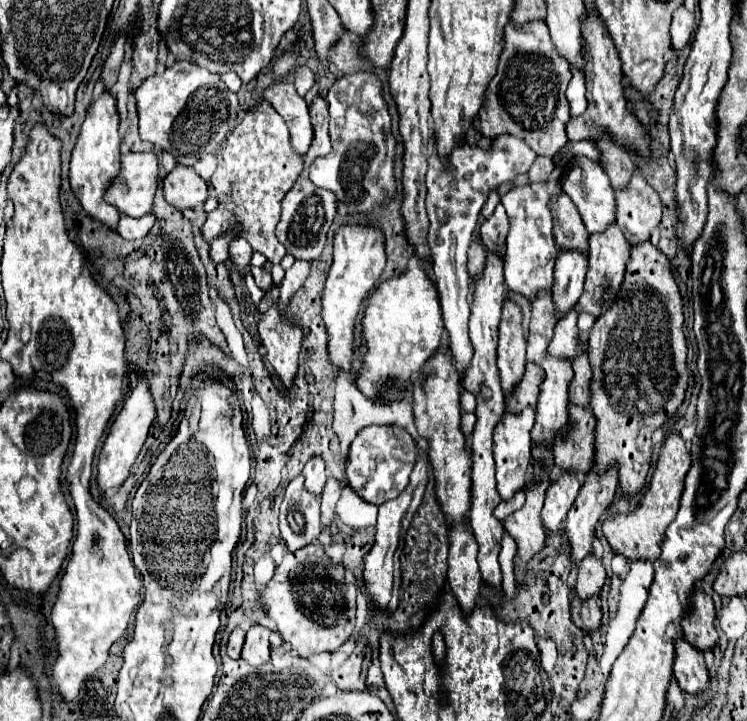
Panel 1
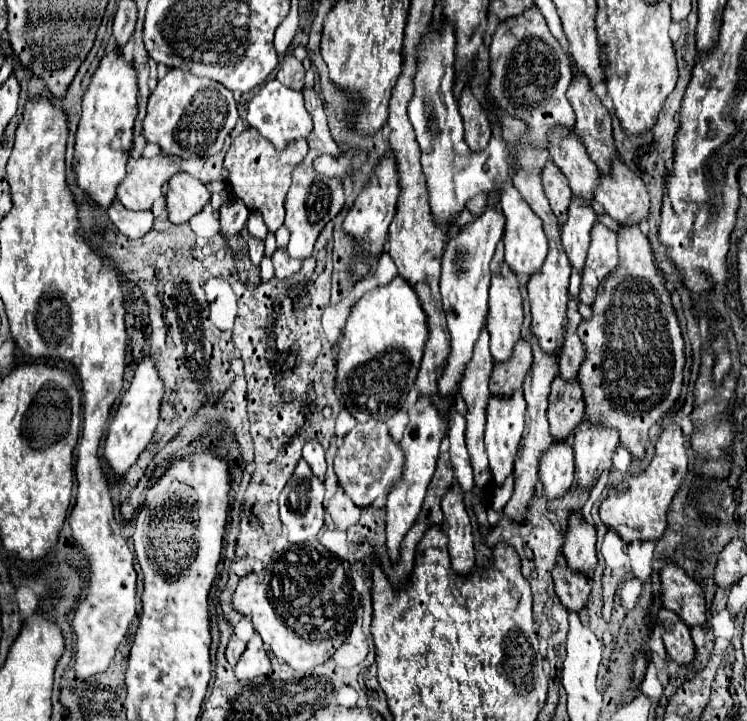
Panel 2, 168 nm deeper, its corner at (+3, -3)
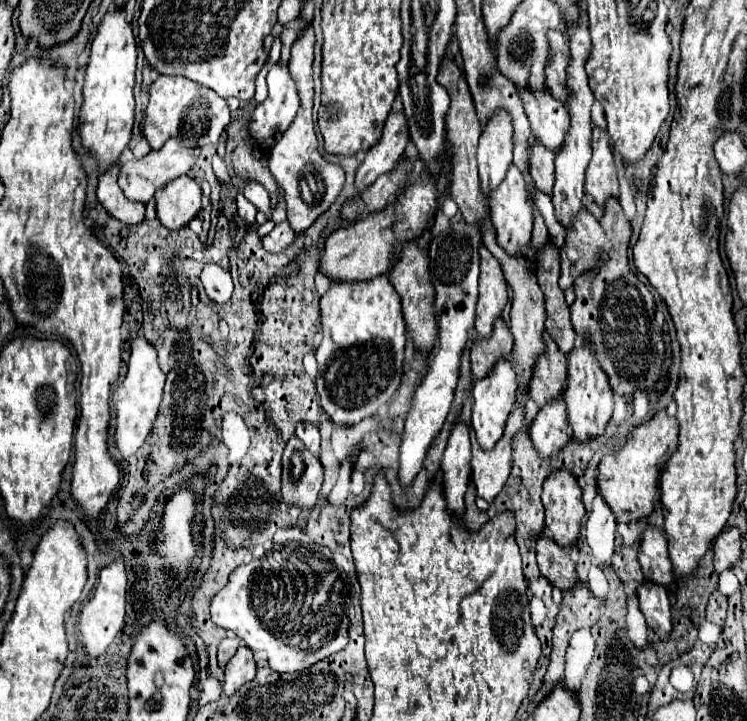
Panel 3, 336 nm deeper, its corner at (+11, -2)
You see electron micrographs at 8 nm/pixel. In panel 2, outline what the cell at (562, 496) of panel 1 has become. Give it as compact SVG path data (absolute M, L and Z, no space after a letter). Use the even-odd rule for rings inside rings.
M555 440L549 452L541 456L539 474L543 482L543 492L549 500L563 496L573 486L573 448L567 440Z

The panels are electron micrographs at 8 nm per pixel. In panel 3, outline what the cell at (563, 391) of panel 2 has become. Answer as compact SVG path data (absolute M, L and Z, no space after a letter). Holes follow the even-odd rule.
M545 333L545 355L537 361L537 367L533 371L531 379L531 399L537 403L537 407L543 407L545 403L563 397L565 385L567 385L567 357L557 349L553 339Z

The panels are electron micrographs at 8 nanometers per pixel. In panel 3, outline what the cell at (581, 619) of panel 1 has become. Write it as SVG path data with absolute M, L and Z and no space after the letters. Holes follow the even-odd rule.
M543 535L537 541L537 563L545 565L541 573L553 587L559 587L561 591L571 591L575 587L577 571L571 559L571 549L557 547L553 539Z

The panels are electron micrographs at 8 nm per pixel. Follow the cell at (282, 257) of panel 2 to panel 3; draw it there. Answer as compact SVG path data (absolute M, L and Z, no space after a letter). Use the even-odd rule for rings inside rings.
M285 221L281 225L275 225L275 229L263 239L263 247L269 253L281 253L281 251L285 251L293 243L293 239L295 239L293 229Z

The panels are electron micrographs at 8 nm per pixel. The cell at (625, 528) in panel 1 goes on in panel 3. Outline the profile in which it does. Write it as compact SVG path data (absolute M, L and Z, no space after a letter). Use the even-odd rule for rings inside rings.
M659 411L647 423L635 427L621 449L601 459L597 489L605 503L611 507L617 523L629 525L631 521L647 519L653 513L655 497L659 493L659 477L673 451L677 451L677 435L677 419L669 417L665 411Z

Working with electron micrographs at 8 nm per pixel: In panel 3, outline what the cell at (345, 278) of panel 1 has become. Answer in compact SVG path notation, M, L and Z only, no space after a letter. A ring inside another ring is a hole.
M395 111L387 117L379 143L365 153L365 159L355 173L357 195L367 191L377 181L379 175L389 173L399 163L405 147L407 147L405 115L403 111Z

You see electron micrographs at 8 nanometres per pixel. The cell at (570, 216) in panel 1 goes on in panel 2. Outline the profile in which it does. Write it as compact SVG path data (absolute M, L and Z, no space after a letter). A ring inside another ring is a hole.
M551 160L543 168L543 188L551 202L553 214L559 218L559 224L563 224L567 220L567 208L569 208L573 192L565 176L561 176L561 170Z

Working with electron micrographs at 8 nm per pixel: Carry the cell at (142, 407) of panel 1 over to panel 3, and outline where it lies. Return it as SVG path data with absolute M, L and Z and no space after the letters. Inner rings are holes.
M137 337L131 343L127 375L113 393L113 403L115 403L115 411L117 411L115 443L117 443L117 451L121 453L123 459L131 457L145 443L145 439L153 427L153 421L157 417L157 409L161 403L161 395L163 395L163 383L165 383L165 375L161 373L161 369L157 365L157 351L153 349L153 345L149 345L145 341L145 337Z

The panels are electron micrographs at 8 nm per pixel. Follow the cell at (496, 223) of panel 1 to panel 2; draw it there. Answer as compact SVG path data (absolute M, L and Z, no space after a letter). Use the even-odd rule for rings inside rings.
M497 244L493 264L491 264L491 290L489 290L489 316L487 316L487 332L491 338L491 356L497 362L505 362L513 354L515 342L521 338L521 324L523 324L523 304L517 286L517 278L513 270L503 260L503 244Z

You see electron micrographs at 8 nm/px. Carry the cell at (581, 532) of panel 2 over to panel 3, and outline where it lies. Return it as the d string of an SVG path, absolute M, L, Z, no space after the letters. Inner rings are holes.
M557 471L543 487L545 527L559 547L575 547L587 509L581 501L577 479L569 471Z

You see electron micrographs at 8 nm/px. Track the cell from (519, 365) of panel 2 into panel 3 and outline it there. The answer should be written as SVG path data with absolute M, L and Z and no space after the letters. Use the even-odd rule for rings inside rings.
M499 319L493 327L493 335L489 339L477 339L471 349L471 371L473 379L483 379L489 375L499 359L509 357L513 349L513 335L503 319Z

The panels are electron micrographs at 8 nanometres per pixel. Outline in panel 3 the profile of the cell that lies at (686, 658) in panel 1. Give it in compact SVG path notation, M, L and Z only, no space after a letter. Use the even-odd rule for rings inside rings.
M649 581L637 589L639 607L647 619L647 625L657 633L659 639L669 639L673 631L673 617L671 617L671 601L665 587L657 587Z

